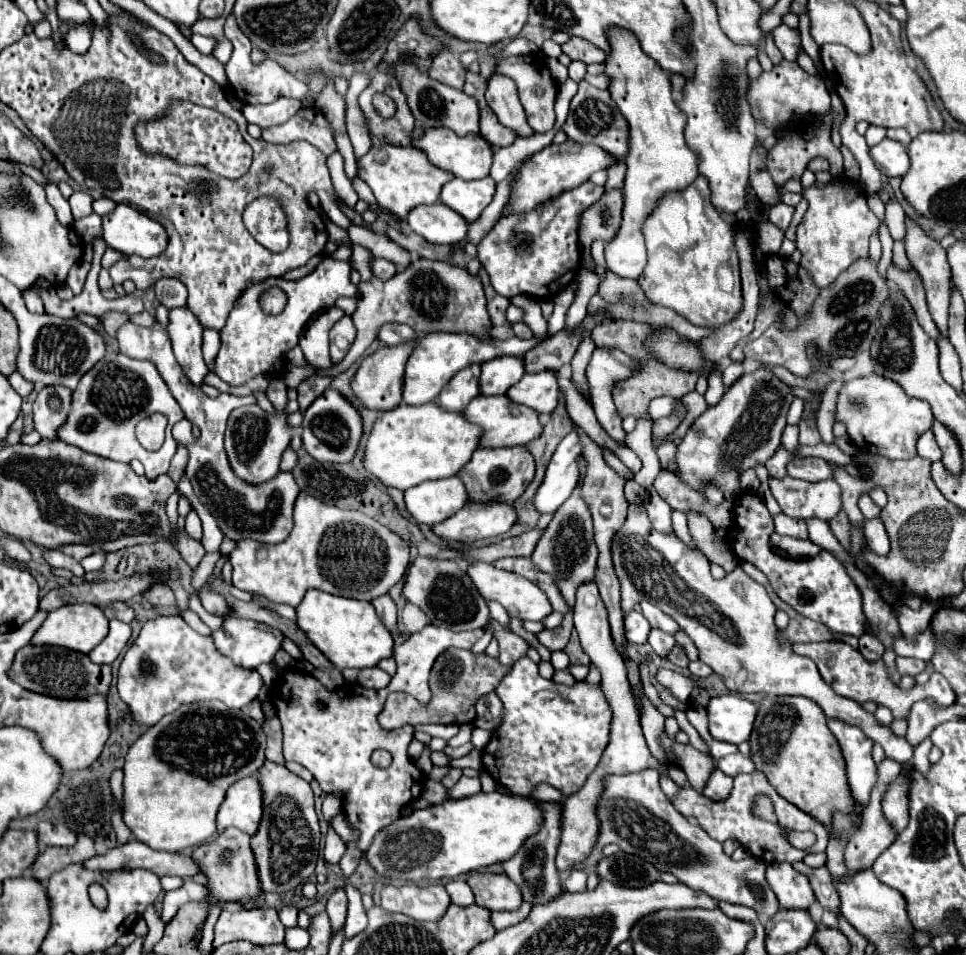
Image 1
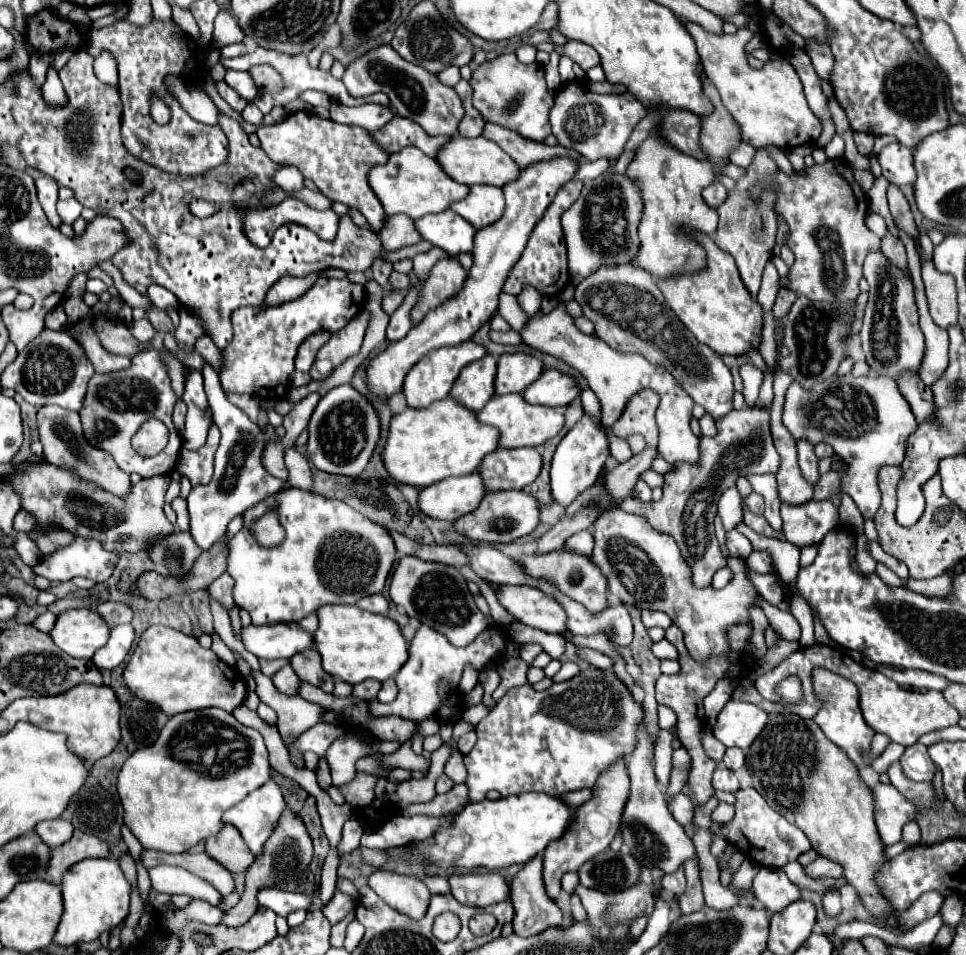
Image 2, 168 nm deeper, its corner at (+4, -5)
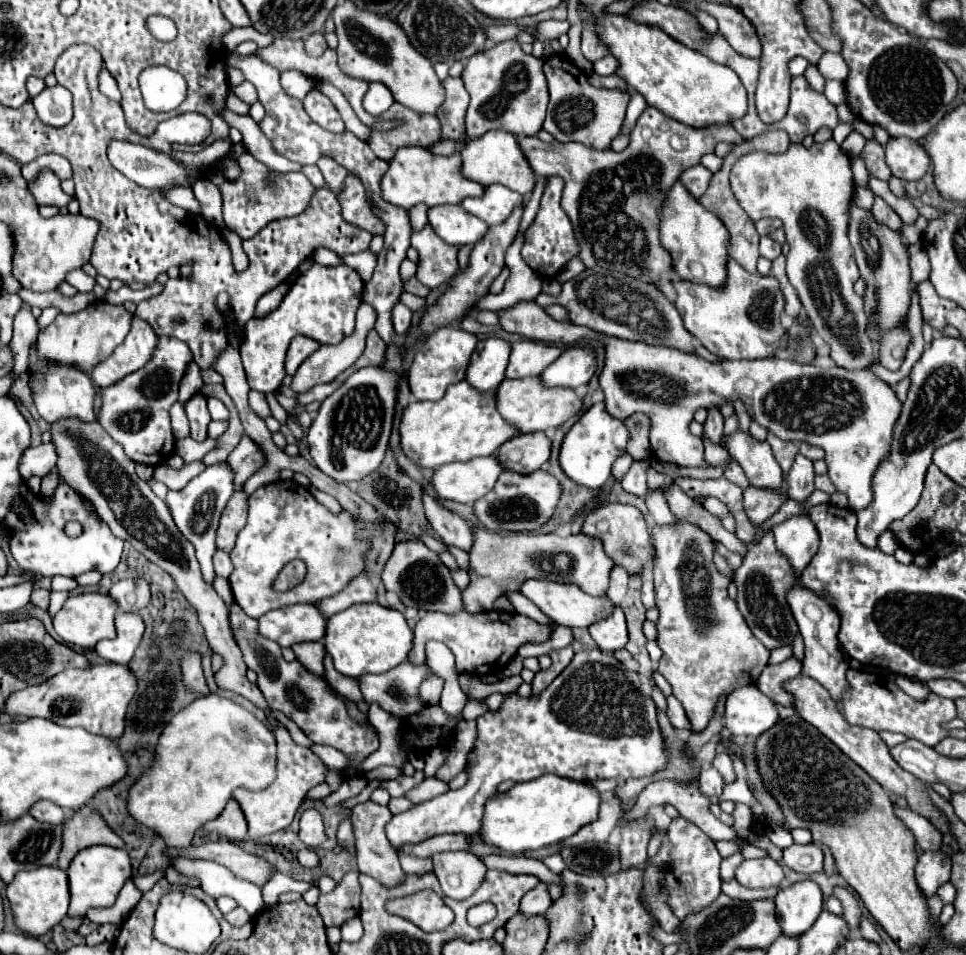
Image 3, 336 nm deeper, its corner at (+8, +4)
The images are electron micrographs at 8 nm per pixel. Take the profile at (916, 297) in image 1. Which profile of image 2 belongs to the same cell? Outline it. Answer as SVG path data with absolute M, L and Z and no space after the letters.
M892 234L882 238L882 254L892 262L898 264L898 268L902 268L902 272L906 272L906 276L910 276L908 270L908 262L906 262L906 248L902 244L900 238L894 238Z

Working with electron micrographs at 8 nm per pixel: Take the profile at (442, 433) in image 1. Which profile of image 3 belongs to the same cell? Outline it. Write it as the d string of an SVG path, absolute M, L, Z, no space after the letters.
M468 381L454 383L440 401L410 403L402 415L400 441L404 453L420 467L438 469L454 461L496 455L498 447L510 441L518 429L504 421L496 409L496 391L478 391Z

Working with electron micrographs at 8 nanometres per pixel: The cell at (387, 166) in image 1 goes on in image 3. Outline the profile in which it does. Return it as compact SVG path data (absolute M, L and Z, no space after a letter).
M402 147L396 151L394 159L390 161L390 169L382 177L382 199L410 209L418 203L426 203L428 207L434 205L448 205L448 203L462 203L466 197L482 197L484 185L470 181L462 175L462 159L460 153L450 157L436 157L424 147Z

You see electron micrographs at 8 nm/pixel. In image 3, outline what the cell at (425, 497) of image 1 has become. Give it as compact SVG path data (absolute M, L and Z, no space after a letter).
M478 457L478 459L466 461L466 463L448 463L448 465L442 465L440 469L436 469L434 487L442 499L452 499L452 501L460 501L460 503L474 503L482 495L492 491L492 487L498 481L498 475L502 471L504 471L504 467L498 461L498 457Z

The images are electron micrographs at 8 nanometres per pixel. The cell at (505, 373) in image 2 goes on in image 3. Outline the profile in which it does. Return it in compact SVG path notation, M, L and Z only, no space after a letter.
M520 341L512 345L510 363L506 369L508 379L538 377L542 371L562 355L562 347L542 341Z

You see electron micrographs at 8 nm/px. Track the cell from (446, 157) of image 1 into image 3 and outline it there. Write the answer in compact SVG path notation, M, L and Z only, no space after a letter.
M488 131L486 135L482 135L476 141L470 141L462 151L462 173L472 179L478 181L482 185L494 185L500 183L520 195L528 195L534 191L536 187L536 175L530 167L530 163L526 161L526 157L522 155L522 149L518 147L518 139L514 133L508 131Z

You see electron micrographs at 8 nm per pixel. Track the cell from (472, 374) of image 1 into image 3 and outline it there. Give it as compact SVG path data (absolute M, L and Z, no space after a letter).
M488 337L478 343L472 353L466 379L480 391L496 389L504 381L504 371L510 357L510 343L498 337Z

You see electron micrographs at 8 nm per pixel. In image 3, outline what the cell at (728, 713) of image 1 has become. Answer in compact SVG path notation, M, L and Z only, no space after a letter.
M746 685L726 699L724 719L732 740L743 751L747 745L754 748L762 731L768 731L778 721L778 707L756 685Z

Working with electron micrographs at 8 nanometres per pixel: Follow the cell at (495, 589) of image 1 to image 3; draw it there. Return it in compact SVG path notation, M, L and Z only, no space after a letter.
M526 581L520 589L532 603L536 603L540 607L540 611L544 615L548 615L552 621L556 621L558 625L566 625L566 627L590 627L590 623L596 623L596 619L606 619L606 615L610 615L610 611L614 611L616 603L610 601L608 595L602 597L592 597L588 593L584 593L580 587L574 585L564 585L564 583L552 583L552 581Z

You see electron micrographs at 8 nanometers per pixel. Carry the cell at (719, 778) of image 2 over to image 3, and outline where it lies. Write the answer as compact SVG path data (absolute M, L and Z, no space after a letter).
M704 767L700 771L698 787L706 797L718 797L722 793L722 789L724 789L724 779L720 777L718 771L714 771L714 767Z

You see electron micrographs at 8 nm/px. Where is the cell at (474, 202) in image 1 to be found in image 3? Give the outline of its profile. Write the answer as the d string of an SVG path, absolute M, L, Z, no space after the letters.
M490 185L486 187L486 193L482 197L468 197L462 201L462 207L486 221L488 225L500 225L504 223L514 209L526 207L526 197L510 191L502 185Z

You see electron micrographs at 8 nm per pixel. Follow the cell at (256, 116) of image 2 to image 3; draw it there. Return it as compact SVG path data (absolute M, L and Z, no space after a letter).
M242 81L240 85L236 85L236 87L230 87L230 91L238 97L238 99L242 99L242 101L246 101L246 103L256 103L256 91L254 91L254 85L250 83L250 81Z

